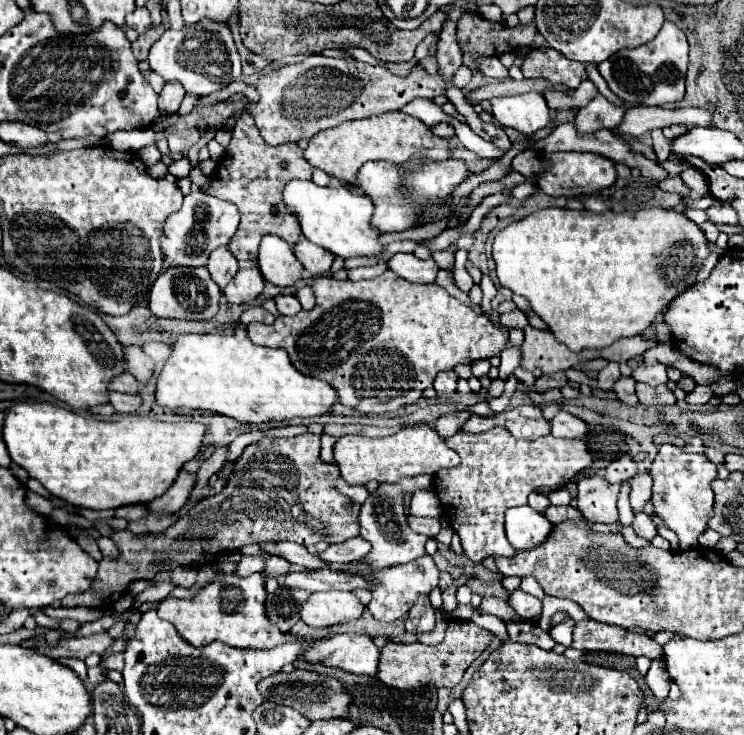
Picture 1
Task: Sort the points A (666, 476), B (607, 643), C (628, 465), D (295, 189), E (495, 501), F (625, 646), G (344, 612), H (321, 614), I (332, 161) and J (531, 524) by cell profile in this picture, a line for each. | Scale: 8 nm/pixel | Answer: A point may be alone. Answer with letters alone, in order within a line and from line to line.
A
B F
C
D
E
G H
I
J

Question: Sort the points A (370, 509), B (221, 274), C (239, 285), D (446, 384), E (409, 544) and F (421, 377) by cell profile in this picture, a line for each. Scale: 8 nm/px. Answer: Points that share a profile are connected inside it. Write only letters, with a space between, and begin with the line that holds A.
A E
B
C
D
F

